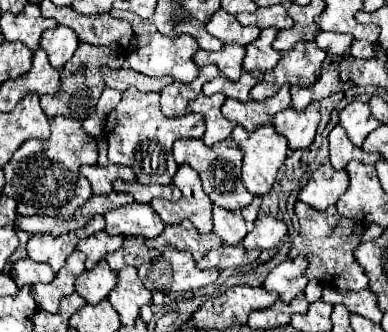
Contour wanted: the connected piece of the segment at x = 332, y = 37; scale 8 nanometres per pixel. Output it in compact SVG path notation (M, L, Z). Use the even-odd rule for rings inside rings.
M322 31L318 37L316 37L316 43L320 49L328 51L328 53L334 53L334 55L344 55L350 45L352 45L352 35L344 35L344 33L326 33Z

